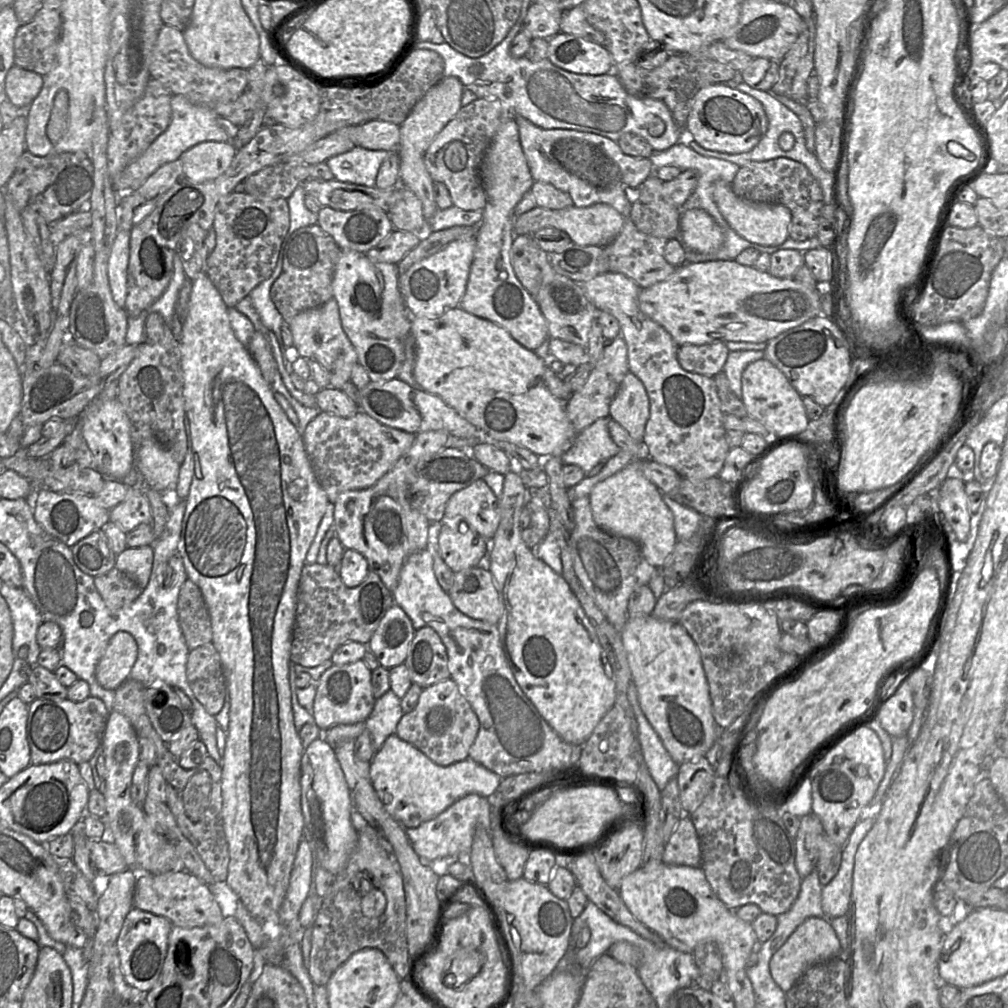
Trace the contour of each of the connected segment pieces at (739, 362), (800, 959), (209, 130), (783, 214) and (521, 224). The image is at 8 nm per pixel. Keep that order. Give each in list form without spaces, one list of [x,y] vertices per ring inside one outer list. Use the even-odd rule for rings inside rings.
[[[724,342],[729,349],[726,363],[723,367],[729,385],[735,395],[742,400],[742,373],[752,362],[764,358],[767,342]]]
[[[810,917],[800,924],[773,954],[769,962],[771,976],[786,993],[809,966],[819,961],[837,957],[840,951],[840,941],[831,924],[822,918]]]
[[[182,95],[171,96],[171,121],[147,150],[131,162],[114,180],[113,189],[117,195],[136,190],[143,182],[166,163],[179,159],[189,148],[206,141],[232,142],[233,140],[219,126],[218,114],[207,106],[197,105]]]
[[[717,180],[713,185],[713,198],[730,227],[747,241],[762,246],[778,246],[789,238],[791,211],[781,204],[758,204],[739,198],[731,184]]]
[[[597,203],[588,207],[574,205],[560,210],[550,210],[536,207],[516,216],[514,222],[515,235],[532,235],[534,232],[547,227],[553,227],[565,232],[574,244],[580,246],[604,247],[612,242],[624,226],[625,218],[613,207]]]

